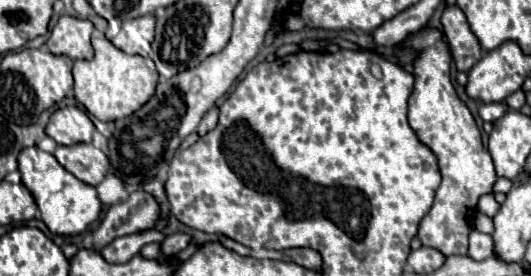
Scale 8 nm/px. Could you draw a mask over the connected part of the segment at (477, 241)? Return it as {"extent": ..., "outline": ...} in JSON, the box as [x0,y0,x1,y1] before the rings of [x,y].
{"extent":[469,230,493,260],"outline":[[[477,230],[469,232],[469,258],[473,260],[485,260],[493,256],[493,240],[489,240],[489,234],[481,234]]]}

